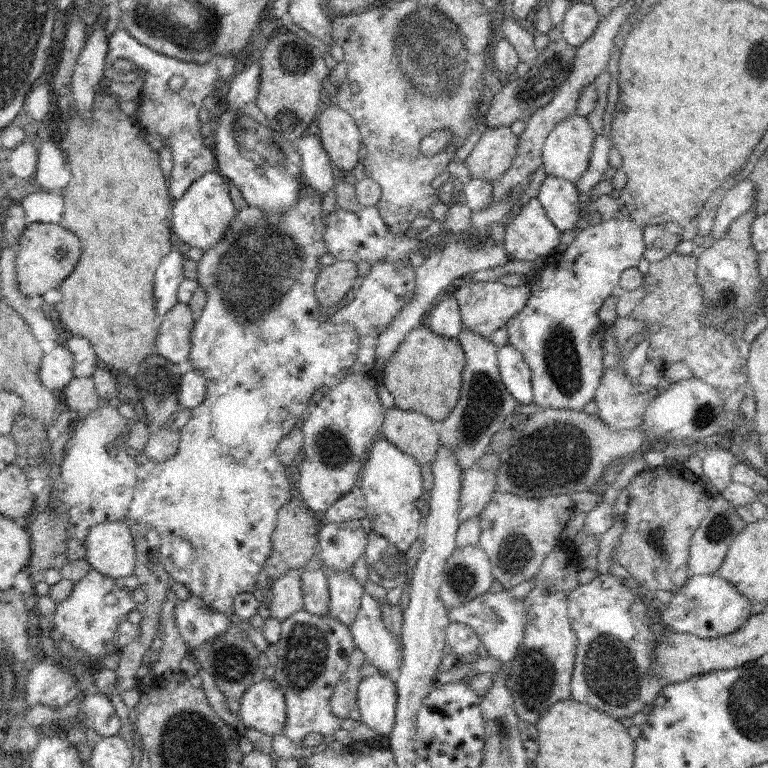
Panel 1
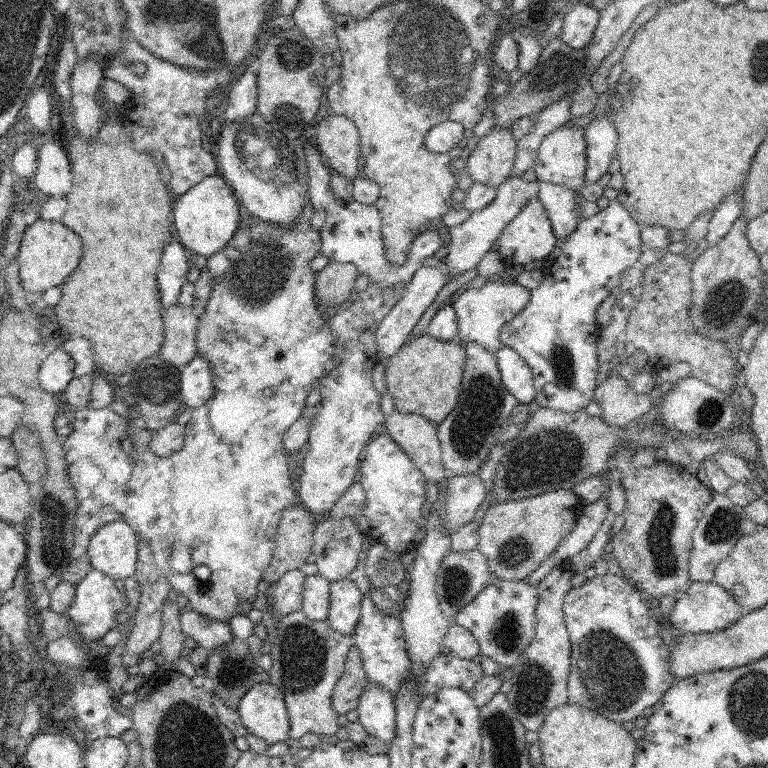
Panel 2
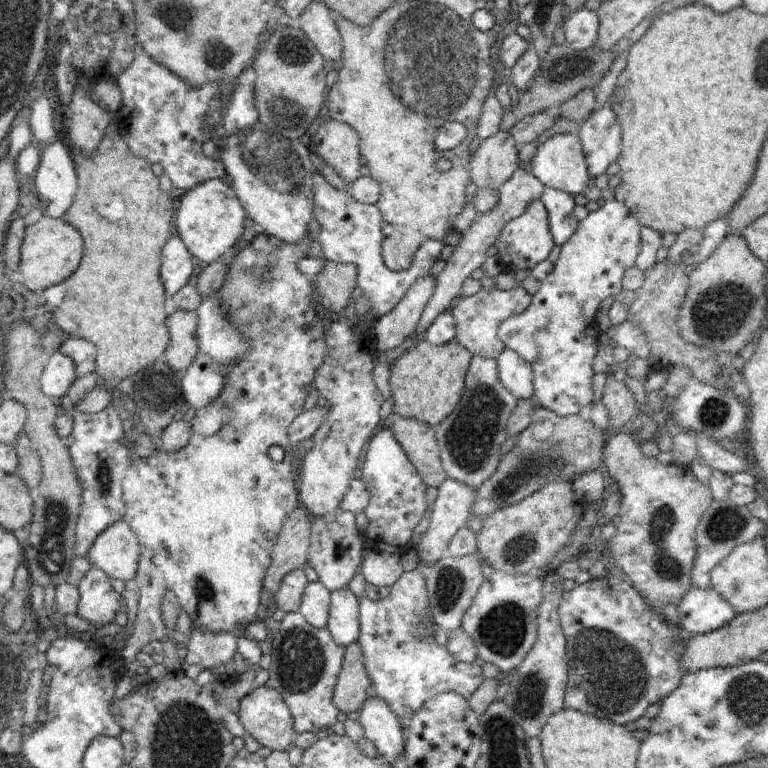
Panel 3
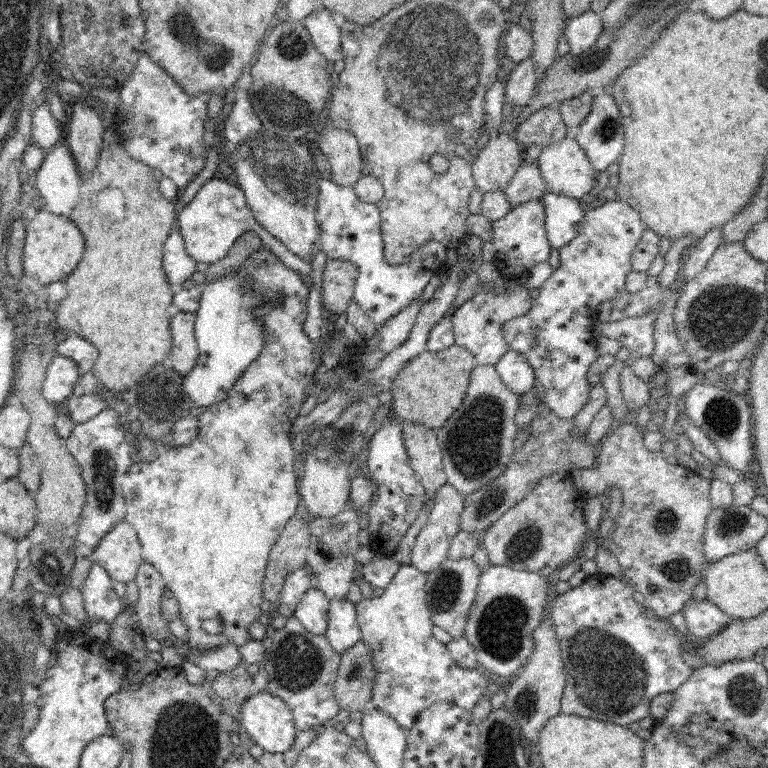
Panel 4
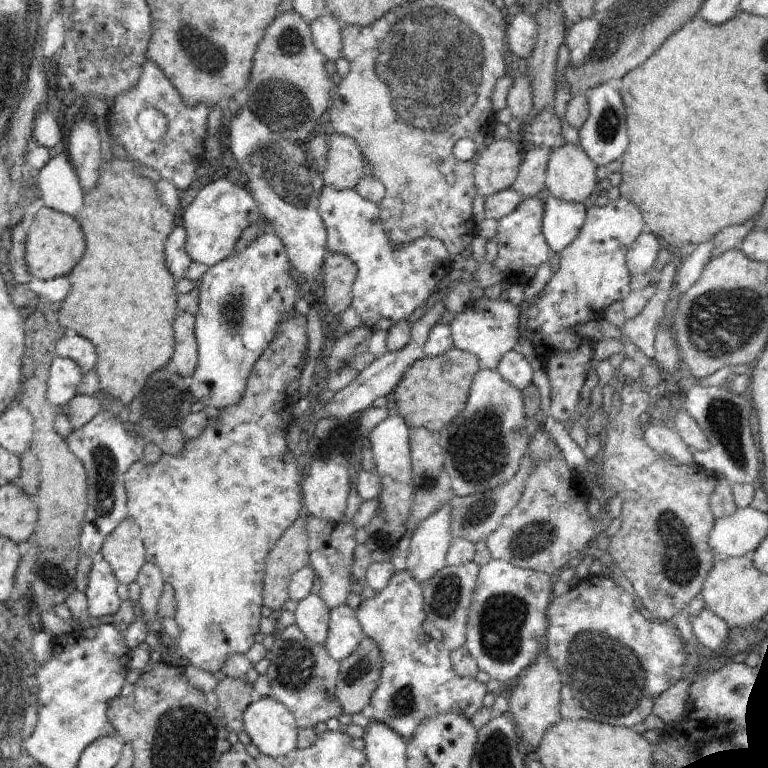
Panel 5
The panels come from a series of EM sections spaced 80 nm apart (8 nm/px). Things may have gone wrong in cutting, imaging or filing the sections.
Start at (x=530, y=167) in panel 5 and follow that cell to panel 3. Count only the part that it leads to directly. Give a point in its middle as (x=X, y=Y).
(x=514, y=196)

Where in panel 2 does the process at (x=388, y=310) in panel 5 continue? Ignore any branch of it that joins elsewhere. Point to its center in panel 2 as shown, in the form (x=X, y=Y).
(x=352, y=234)

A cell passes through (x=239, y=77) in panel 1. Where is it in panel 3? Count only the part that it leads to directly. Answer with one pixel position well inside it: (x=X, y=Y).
(x=241, y=114)

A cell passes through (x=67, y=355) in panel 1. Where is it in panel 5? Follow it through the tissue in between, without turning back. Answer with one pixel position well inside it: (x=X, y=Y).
(x=64, y=378)

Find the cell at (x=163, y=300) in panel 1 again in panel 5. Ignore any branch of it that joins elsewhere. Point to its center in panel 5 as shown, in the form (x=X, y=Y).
(x=178, y=262)

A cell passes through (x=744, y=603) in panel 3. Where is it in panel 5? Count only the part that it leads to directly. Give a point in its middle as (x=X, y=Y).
(x=736, y=590)

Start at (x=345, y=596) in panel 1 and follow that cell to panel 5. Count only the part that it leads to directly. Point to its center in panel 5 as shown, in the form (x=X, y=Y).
(x=345, y=633)

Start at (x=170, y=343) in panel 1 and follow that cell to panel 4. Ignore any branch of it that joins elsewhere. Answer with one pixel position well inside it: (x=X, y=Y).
(x=183, y=358)

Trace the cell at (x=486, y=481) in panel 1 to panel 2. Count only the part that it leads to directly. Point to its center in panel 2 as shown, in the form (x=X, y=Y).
(x=464, y=495)

